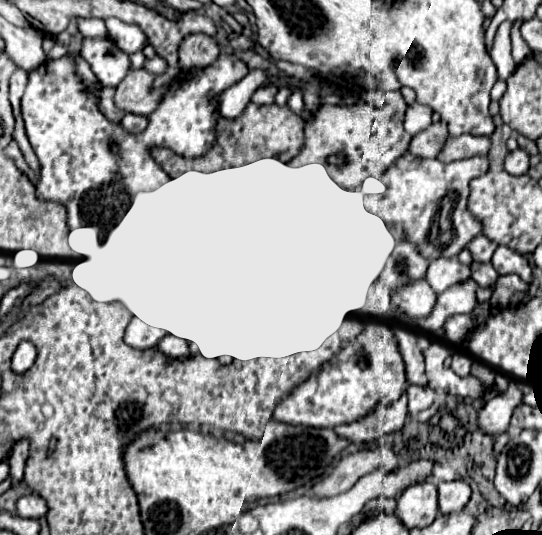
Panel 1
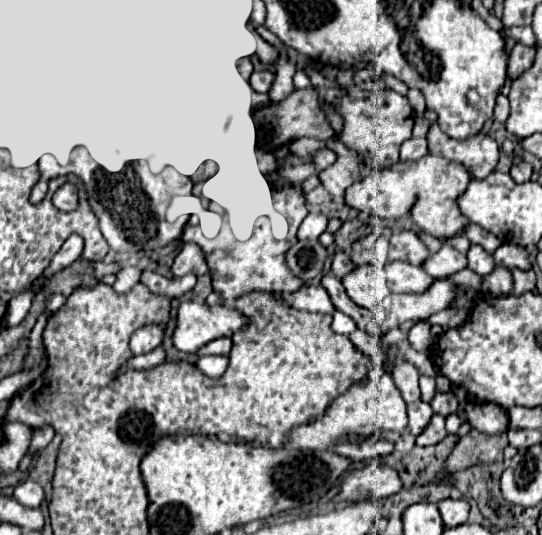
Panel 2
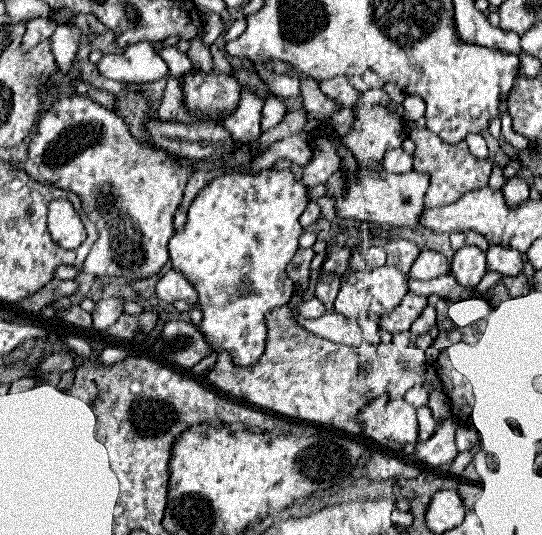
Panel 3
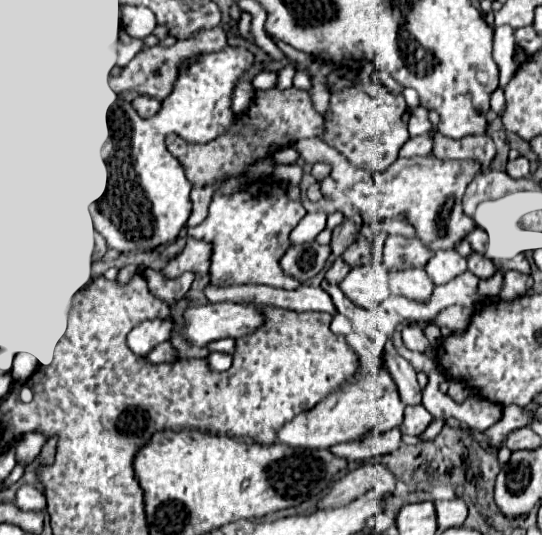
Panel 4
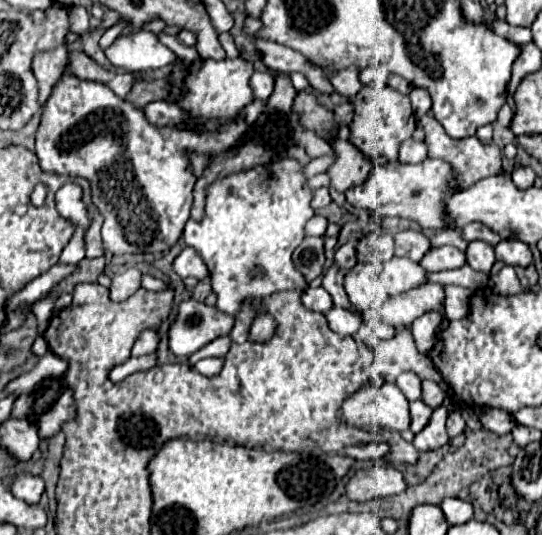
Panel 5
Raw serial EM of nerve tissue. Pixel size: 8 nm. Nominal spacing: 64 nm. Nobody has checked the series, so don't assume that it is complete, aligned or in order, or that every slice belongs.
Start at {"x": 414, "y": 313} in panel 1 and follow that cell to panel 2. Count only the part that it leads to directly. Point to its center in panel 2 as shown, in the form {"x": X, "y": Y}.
{"x": 403, "y": 278}

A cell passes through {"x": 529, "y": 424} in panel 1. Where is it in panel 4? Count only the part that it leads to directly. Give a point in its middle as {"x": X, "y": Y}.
{"x": 521, "y": 439}

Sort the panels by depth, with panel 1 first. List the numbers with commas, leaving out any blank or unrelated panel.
1, 4, 2, 5, 3

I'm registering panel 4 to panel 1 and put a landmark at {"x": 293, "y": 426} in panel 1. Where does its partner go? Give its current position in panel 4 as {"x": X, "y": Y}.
{"x": 287, "y": 446}

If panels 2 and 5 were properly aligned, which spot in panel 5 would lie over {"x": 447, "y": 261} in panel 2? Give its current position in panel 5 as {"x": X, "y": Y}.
{"x": 447, "y": 261}

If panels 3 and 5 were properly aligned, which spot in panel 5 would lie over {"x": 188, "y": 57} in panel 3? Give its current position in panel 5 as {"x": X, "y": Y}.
{"x": 200, "y": 47}

